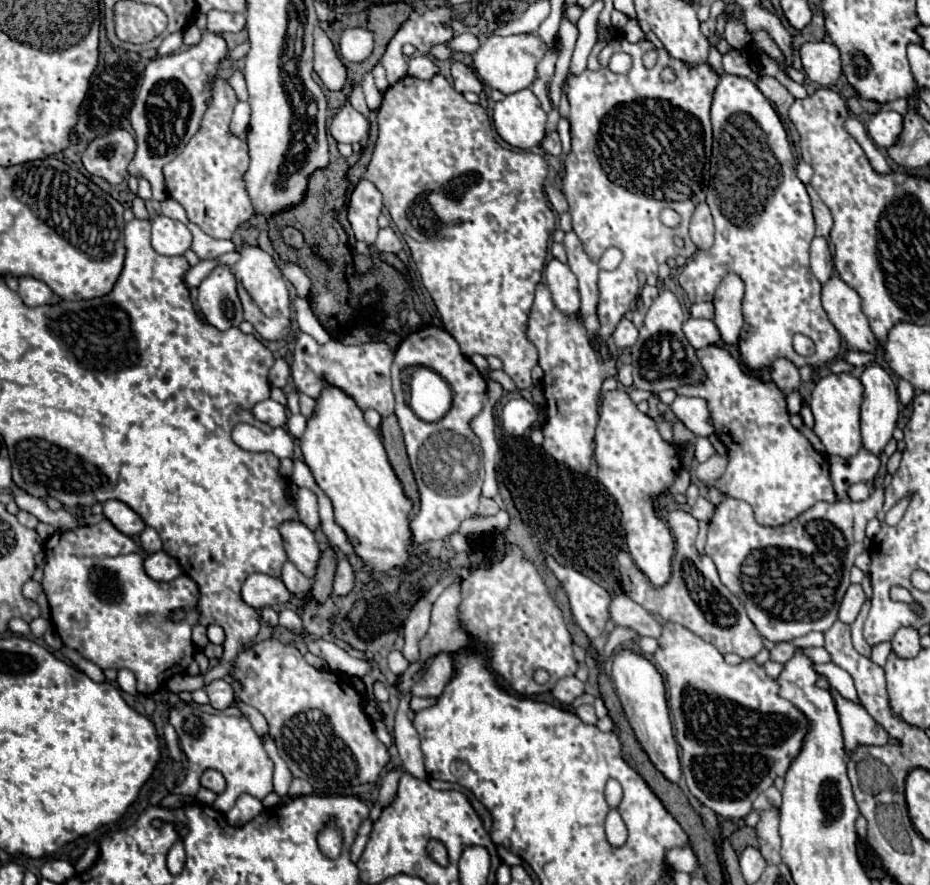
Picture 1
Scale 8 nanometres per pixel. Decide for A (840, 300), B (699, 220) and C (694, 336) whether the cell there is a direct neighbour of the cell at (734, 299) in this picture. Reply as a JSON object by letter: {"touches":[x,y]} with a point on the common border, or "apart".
{"A":"apart","B":"apart","C":{"touches":[716,328]}}

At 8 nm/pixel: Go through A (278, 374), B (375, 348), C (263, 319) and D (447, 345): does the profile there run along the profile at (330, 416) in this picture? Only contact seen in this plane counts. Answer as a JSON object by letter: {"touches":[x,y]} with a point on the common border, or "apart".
{"A":"apart","B":{"touches":[344,394]},"C":"apart","D":{"touches":[412,535]}}

